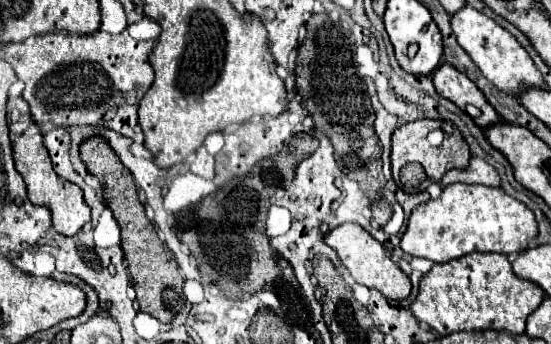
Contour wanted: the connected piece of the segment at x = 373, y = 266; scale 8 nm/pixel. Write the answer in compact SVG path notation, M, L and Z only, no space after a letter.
M357 223L339 225L339 227L335 227L333 231L329 231L325 235L325 243L337 251L337 255L343 261L343 265L349 269L351 277L359 285L377 289L387 299L395 299L395 301L405 299L411 293L411 281L409 281L409 277L391 261L387 249L377 239L373 239L361 225L357 225Z

